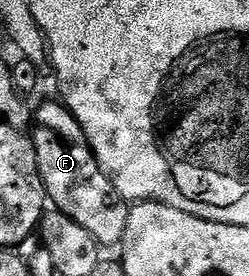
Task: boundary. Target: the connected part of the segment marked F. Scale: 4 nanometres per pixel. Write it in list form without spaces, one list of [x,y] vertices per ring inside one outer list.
[[[43,104],[33,112],[33,135],[35,138],[35,149],[37,150],[37,166],[43,179],[43,189],[47,192],[47,199],[58,211],[65,213],[73,222],[85,226],[89,234],[101,246],[107,244],[122,245],[125,226],[129,222],[129,204],[123,199],[120,192],[115,189],[113,182],[101,170],[89,142],[85,138],[85,130],[81,126],[66,104]]]

